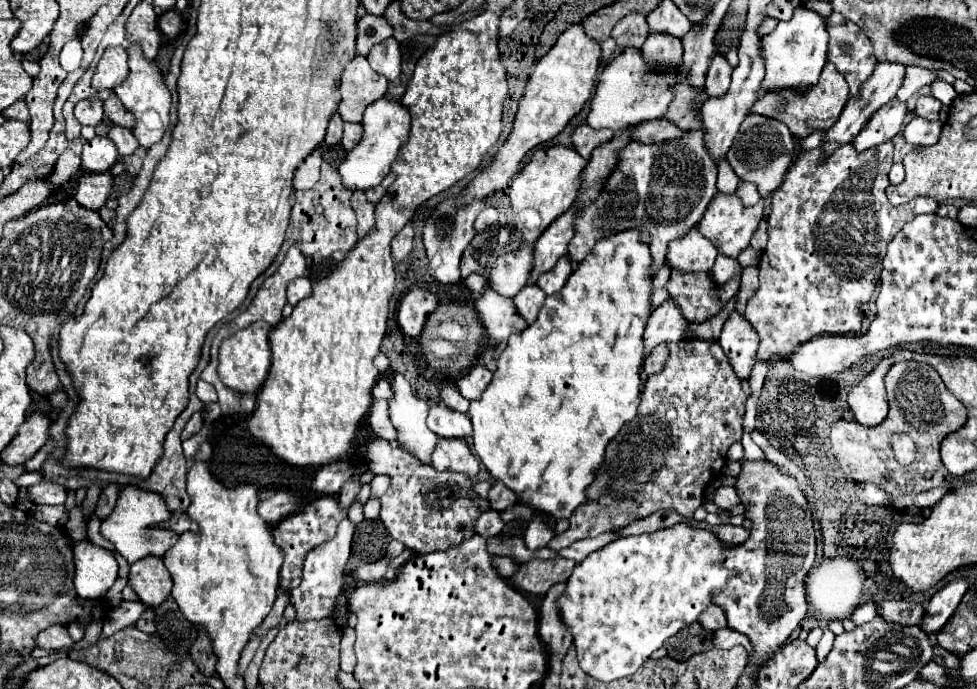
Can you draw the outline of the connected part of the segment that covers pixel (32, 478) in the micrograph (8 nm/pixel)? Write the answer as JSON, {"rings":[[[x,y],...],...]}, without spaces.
{"rings":[[[26,472],[26,474],[22,474],[18,480],[14,480],[14,484],[16,484],[18,488],[28,488],[28,486],[40,482],[40,480],[42,480],[40,472]]]}

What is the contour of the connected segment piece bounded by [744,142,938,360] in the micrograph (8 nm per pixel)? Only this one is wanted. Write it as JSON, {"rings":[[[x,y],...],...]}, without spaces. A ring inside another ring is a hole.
{"rings":[[[884,142],[876,148],[870,148],[870,150],[864,150],[864,152],[856,152],[852,150],[852,144],[848,146],[840,146],[840,150],[836,150],[836,154],[832,154],[832,158],[828,158],[828,162],[820,162],[820,152],[818,148],[816,150],[810,150],[810,152],[804,152],[796,158],[796,162],[790,166],[782,186],[772,192],[772,212],[770,212],[770,218],[768,218],[768,250],[762,252],[760,256],[760,264],[758,264],[758,270],[760,270],[760,288],[758,292],[750,298],[748,306],[746,306],[746,312],[744,312],[744,318],[750,322],[750,326],[758,332],[758,338],[760,338],[760,348],[758,348],[758,360],[774,360],[776,356],[778,358],[788,358],[788,354],[792,354],[792,350],[816,336],[822,336],[822,334],[834,334],[834,336],[844,336],[844,334],[858,334],[860,332],[860,326],[862,326],[862,312],[860,312],[860,306],[870,302],[872,298],[872,292],[880,280],[880,270],[882,270],[882,258],[886,254],[886,246],[888,242],[902,230],[904,224],[912,222],[916,216],[920,214],[930,214],[930,212],[936,212],[938,208],[938,202],[932,200],[932,198],[926,198],[926,200],[914,200],[914,202],[908,202],[904,206],[892,206],[886,198],[886,188],[888,188],[888,172],[890,172],[890,166],[892,166],[892,156],[894,156],[894,144],[892,142]]]}

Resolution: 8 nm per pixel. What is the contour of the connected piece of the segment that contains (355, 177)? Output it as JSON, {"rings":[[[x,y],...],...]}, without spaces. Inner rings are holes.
{"rings":[[[380,98],[380,102],[374,102],[372,106],[366,108],[364,118],[362,118],[362,140],[348,152],[346,160],[338,166],[342,186],[348,190],[370,190],[378,182],[384,180],[384,176],[390,172],[390,166],[400,150],[400,146],[408,138],[410,130],[410,114],[404,110],[404,106],[398,100],[390,98]]]}

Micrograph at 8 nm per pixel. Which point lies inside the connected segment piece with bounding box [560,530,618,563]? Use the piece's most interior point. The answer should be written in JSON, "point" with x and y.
{"point":[579,550]}

